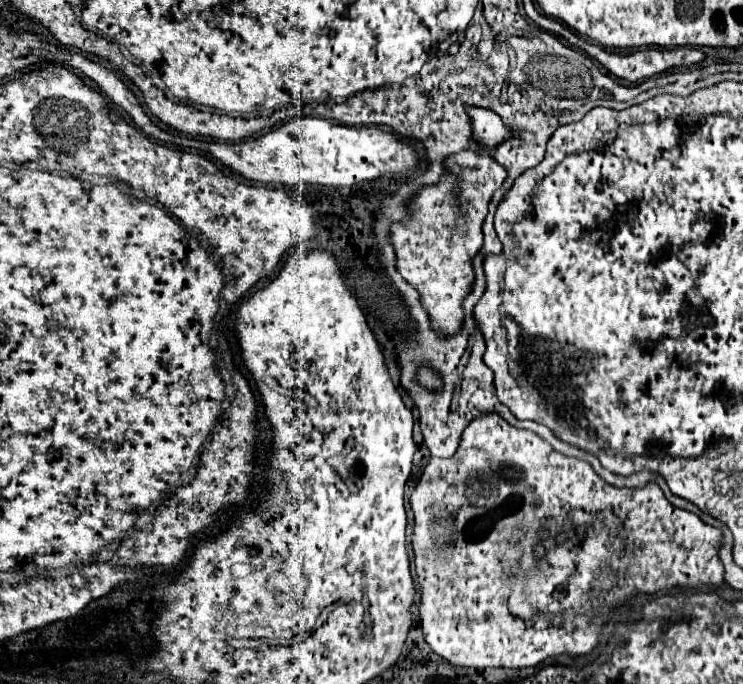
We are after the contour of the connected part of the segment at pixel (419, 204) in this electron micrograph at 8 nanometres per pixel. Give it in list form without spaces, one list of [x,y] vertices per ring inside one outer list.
[[[460,151],[448,157],[444,165],[448,175],[444,175],[438,185],[424,187],[412,199],[412,219],[394,223],[390,231],[398,271],[420,293],[432,327],[440,335],[450,335],[462,325],[462,299],[470,293],[474,281],[470,261],[482,247],[482,221],[488,213],[488,201],[506,179],[506,171],[486,153],[474,151]]]

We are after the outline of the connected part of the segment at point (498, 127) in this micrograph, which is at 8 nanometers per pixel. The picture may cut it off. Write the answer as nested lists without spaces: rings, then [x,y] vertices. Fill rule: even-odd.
[[[466,107],[466,113],[472,119],[474,127],[474,139],[478,139],[484,145],[496,145],[502,139],[510,137],[508,127],[502,123],[502,119],[490,111],[490,109],[480,109],[480,107]]]

